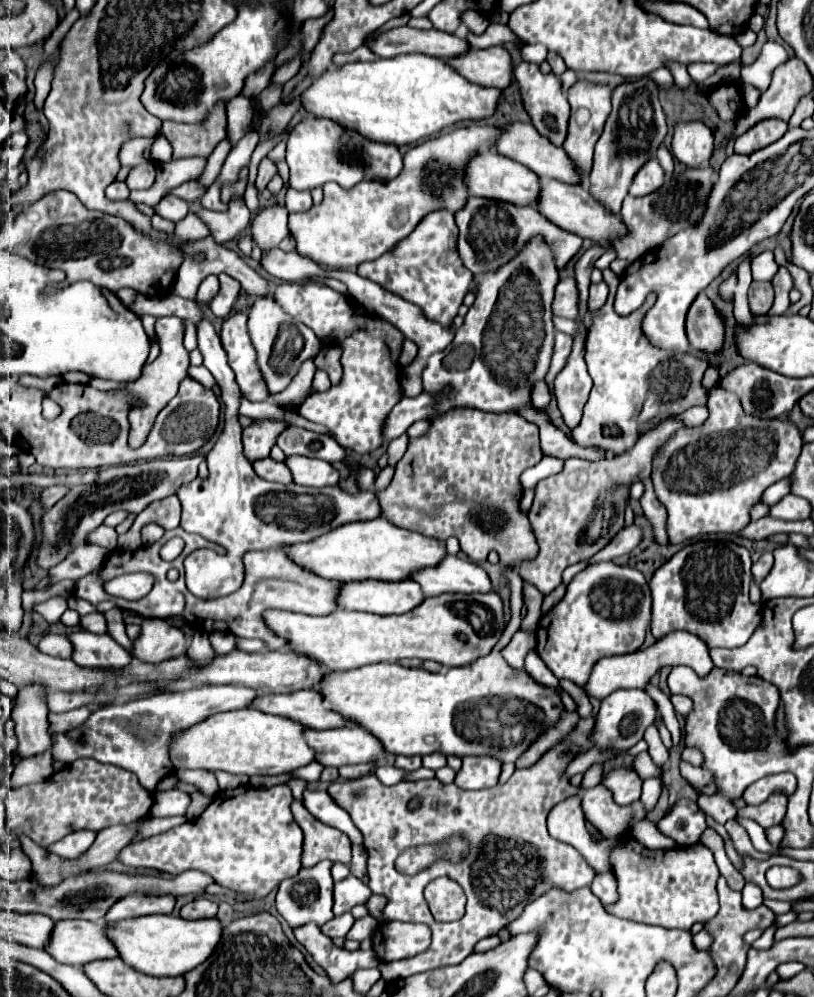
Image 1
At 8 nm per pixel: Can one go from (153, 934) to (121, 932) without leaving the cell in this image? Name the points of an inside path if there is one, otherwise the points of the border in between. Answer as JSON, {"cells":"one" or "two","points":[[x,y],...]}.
{"cells":"one","points":[[139,941]]}

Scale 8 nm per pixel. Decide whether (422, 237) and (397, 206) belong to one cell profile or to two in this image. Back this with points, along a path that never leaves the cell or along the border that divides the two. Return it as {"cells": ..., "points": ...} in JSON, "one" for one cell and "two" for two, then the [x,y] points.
{"cells":"two","points":[[371,261],[388,253],[403,238],[412,234],[421,223],[421,220],[426,215],[431,214],[431,212],[448,210],[454,215]]}

